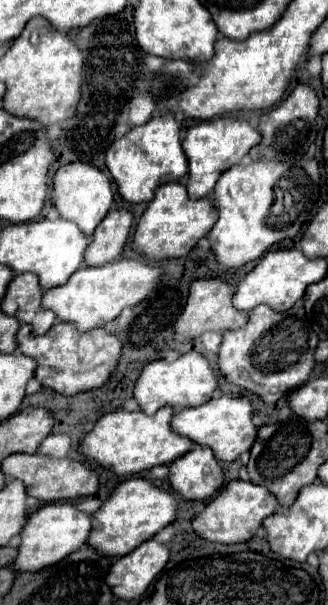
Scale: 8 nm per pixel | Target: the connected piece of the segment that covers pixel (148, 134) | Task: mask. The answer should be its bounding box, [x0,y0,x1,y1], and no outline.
[106,114,188,202]

